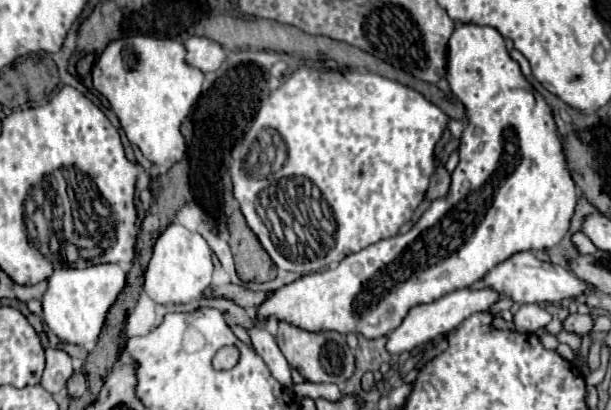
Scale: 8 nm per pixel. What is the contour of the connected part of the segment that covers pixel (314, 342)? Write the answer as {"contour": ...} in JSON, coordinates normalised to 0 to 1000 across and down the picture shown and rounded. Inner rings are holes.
{"contour":[[[457,785],[453,810],[453,839],[460,859],[466,863],[476,898],[483,898],[502,932],[542,932],[542,937],[561,937],[568,932],[581,907],[581,868],[565,839],[565,820],[552,810],[502,810],[493,800],[483,800],[470,785]]]}

